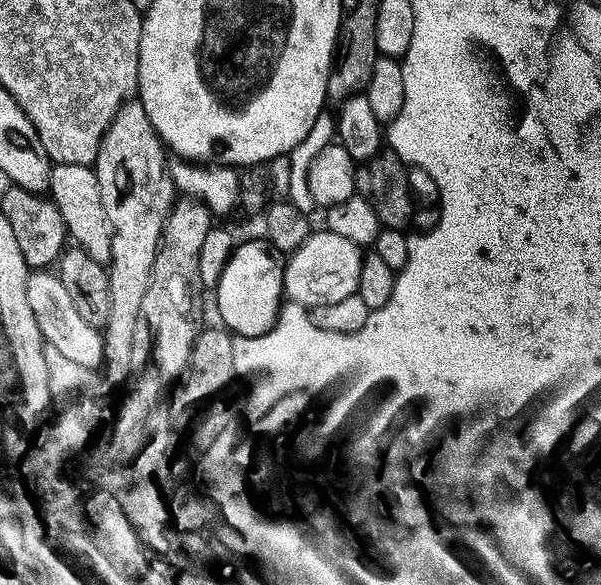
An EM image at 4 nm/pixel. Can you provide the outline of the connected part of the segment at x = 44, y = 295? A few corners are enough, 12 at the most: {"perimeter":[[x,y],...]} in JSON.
{"perimeter":[[57,273],[28,276],[42,340],[87,368],[104,362],[104,334],[84,320]]}

